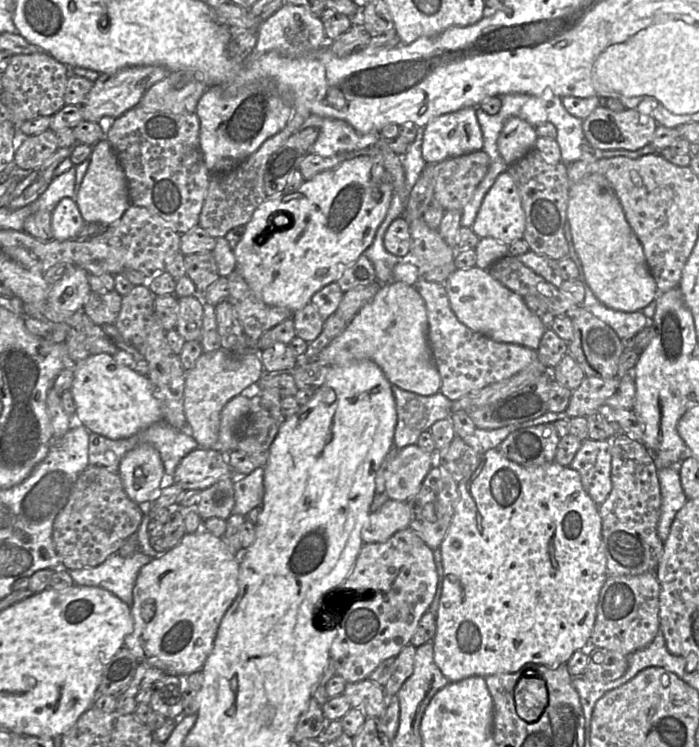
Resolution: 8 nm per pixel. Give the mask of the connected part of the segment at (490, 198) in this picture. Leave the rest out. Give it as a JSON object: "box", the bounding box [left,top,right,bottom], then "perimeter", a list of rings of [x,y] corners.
{"box":[470,170,525,245],"perimeter":[[[508,170],[497,177],[485,195],[470,228],[480,239],[493,238],[505,245],[523,238],[525,214]]]}

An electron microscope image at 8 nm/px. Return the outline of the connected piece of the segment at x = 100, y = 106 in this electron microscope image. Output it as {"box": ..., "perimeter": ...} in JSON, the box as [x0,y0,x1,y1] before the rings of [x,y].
{"box":[81,66,170,123],"perimeter":[[[134,66],[114,73],[100,74],[81,105],[83,121],[107,123],[138,106],[144,94],[157,82],[170,73],[161,66]]]}

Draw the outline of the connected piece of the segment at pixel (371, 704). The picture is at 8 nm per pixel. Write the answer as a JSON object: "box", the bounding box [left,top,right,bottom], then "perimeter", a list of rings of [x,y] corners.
{"box":[344,679,384,717],"perimeter":[[[370,679],[347,683],[344,695],[350,705],[362,710],[366,717],[380,717],[383,713],[384,688]]]}

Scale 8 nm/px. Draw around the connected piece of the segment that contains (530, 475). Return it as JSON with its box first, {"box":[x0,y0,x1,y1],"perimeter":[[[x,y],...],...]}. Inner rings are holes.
{"box":[434,449,607,682],"perimeter":[[[490,449],[481,456],[475,473],[458,483],[458,497],[447,534],[439,548],[443,565],[443,586],[436,616],[434,636],[434,661],[450,682],[470,676],[514,673],[527,663],[557,667],[567,664],[577,650],[590,646],[597,604],[601,588],[607,577],[607,559],[602,537],[599,506],[592,500],[582,485],[580,474],[569,466],[553,461],[540,466],[523,466],[507,459],[498,449]]]}

